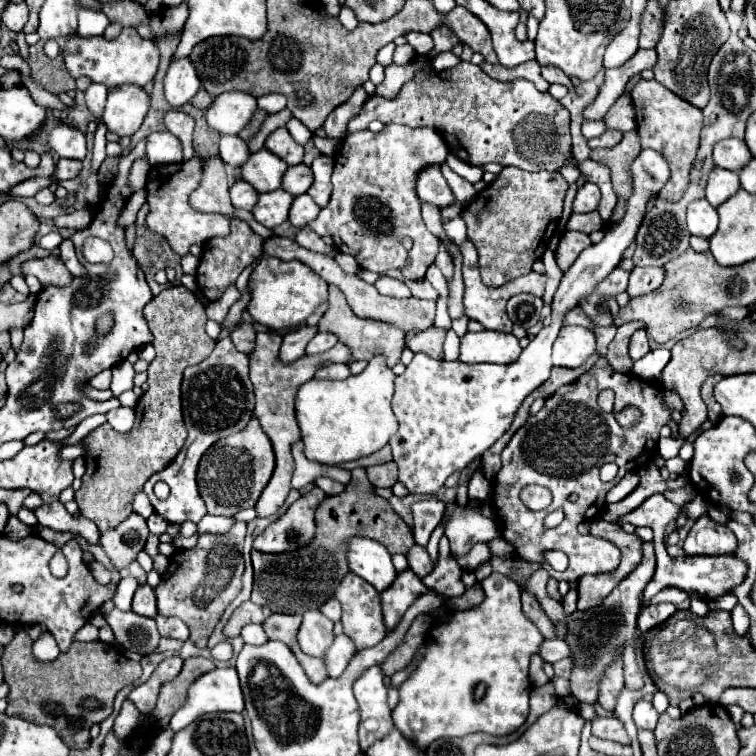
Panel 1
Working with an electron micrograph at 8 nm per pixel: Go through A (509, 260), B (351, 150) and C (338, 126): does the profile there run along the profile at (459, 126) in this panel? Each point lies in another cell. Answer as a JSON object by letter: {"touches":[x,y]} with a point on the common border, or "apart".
{"A":{"touches":[531,171]},"B":{"touches":[424,126]},"C":{"touches":[355,113]}}

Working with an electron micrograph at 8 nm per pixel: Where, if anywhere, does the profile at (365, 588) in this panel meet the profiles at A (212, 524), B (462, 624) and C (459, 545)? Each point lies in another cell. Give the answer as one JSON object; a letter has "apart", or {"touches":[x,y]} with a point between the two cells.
{"A":"apart","B":"apart","C":"apart"}

